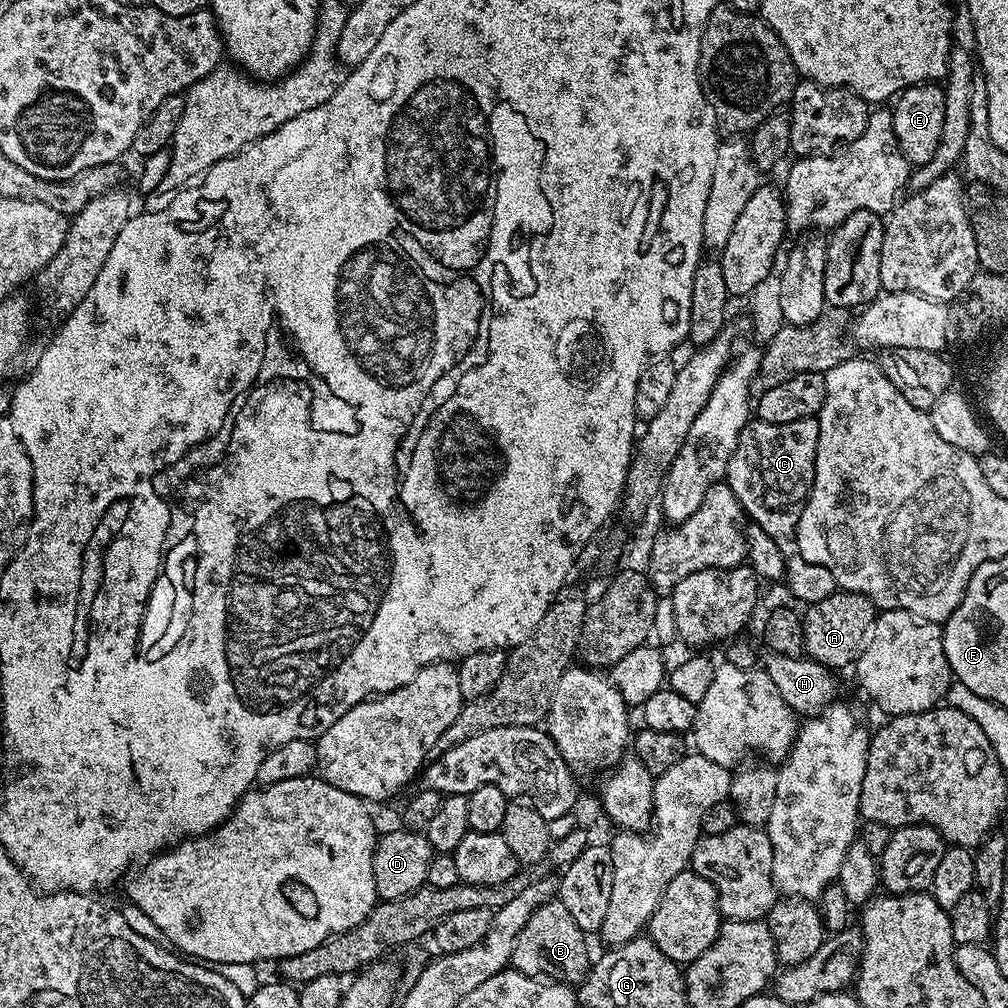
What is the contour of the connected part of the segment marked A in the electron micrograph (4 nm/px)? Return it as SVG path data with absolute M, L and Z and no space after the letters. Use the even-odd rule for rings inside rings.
M845 590L834 591L830 598L807 605L802 612L806 656L831 670L855 665L877 615L878 609L870 598Z

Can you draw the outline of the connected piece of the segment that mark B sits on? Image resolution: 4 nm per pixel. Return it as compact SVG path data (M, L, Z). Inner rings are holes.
M553 898L538 906L529 916L525 928L516 936L513 942L513 954L511 967L517 972L534 976L537 978L547 978L553 982L563 982L569 986L576 986L587 977L590 967L590 956L588 960L588 940L589 937L580 929L578 922L574 922L573 916L566 911L566 906L562 906L559 898Z

